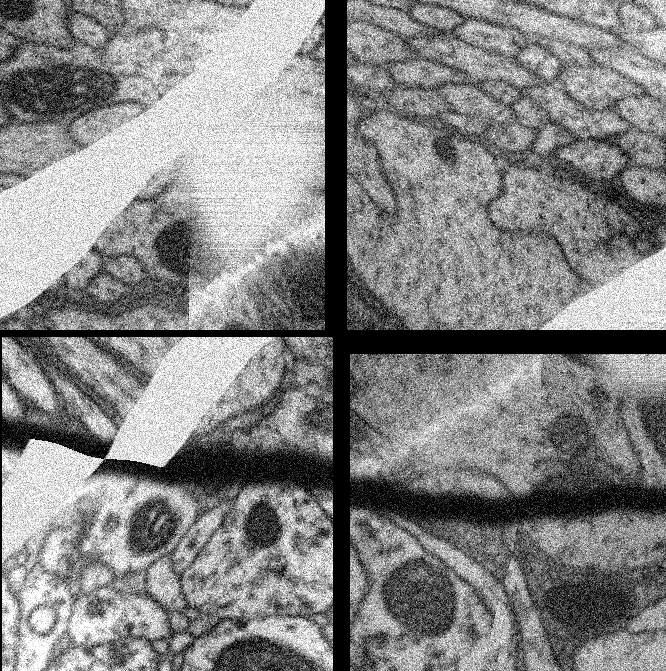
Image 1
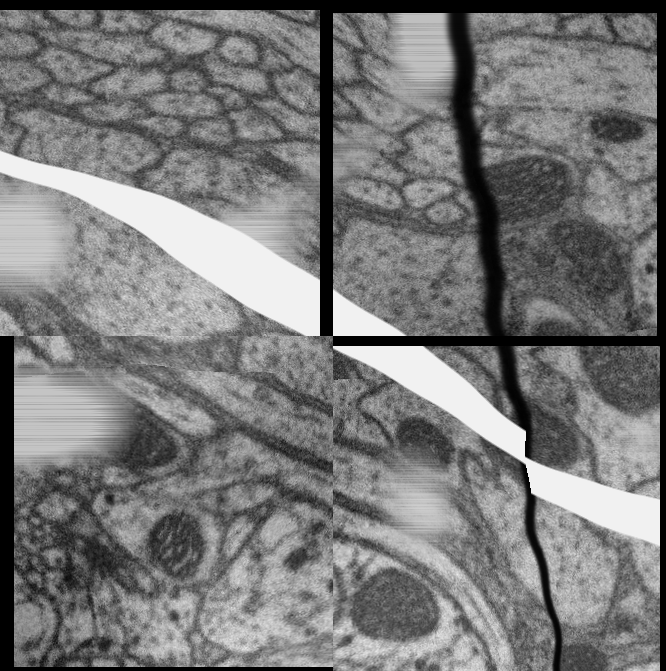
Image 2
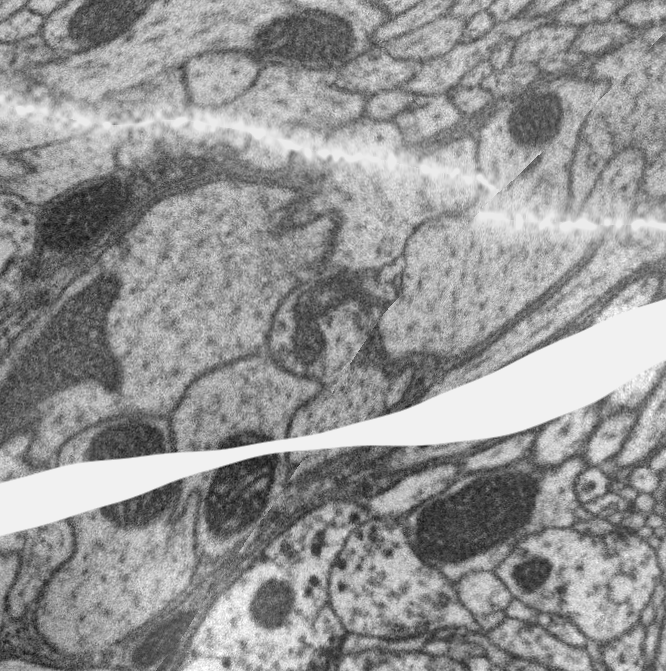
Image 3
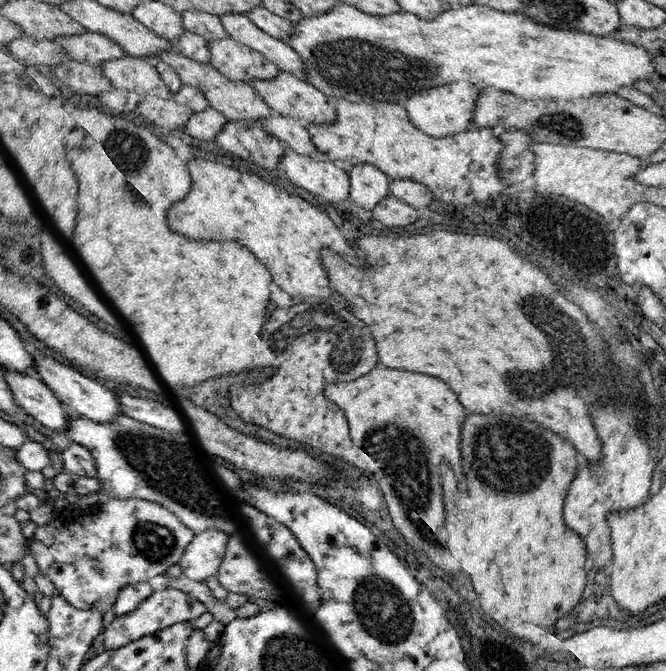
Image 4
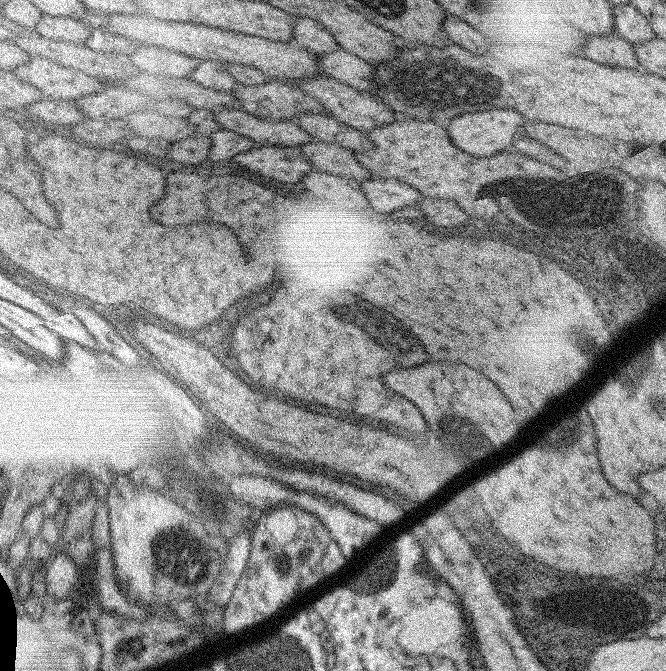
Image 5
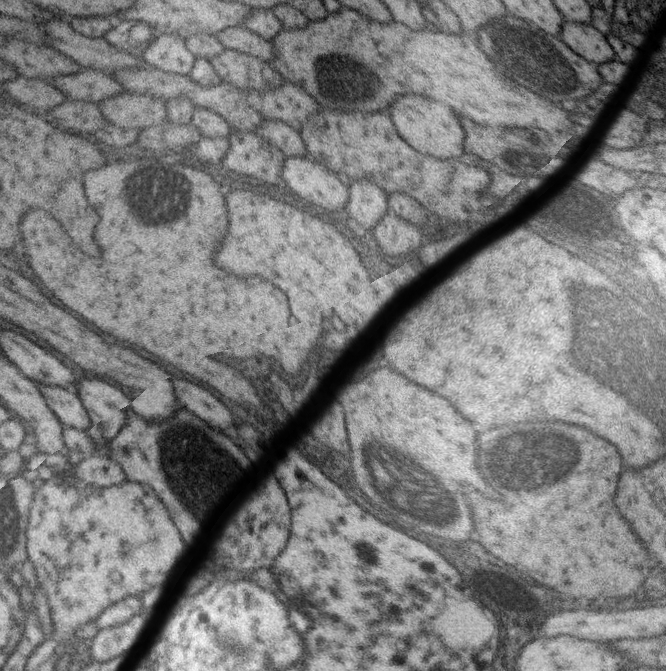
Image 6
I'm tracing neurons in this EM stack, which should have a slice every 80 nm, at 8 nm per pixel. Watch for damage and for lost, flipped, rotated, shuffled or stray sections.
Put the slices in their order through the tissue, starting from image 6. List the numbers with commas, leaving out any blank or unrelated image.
6, 3, 4, 1, 5, 2

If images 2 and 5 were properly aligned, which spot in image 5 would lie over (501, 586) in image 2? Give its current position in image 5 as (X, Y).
(482, 528)

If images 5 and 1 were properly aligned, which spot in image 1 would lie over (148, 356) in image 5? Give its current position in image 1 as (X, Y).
(106, 402)

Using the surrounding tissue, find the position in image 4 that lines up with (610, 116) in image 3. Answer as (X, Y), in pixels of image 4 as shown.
(42, 172)

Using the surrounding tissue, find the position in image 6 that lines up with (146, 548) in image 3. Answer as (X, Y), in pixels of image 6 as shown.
(528, 509)

